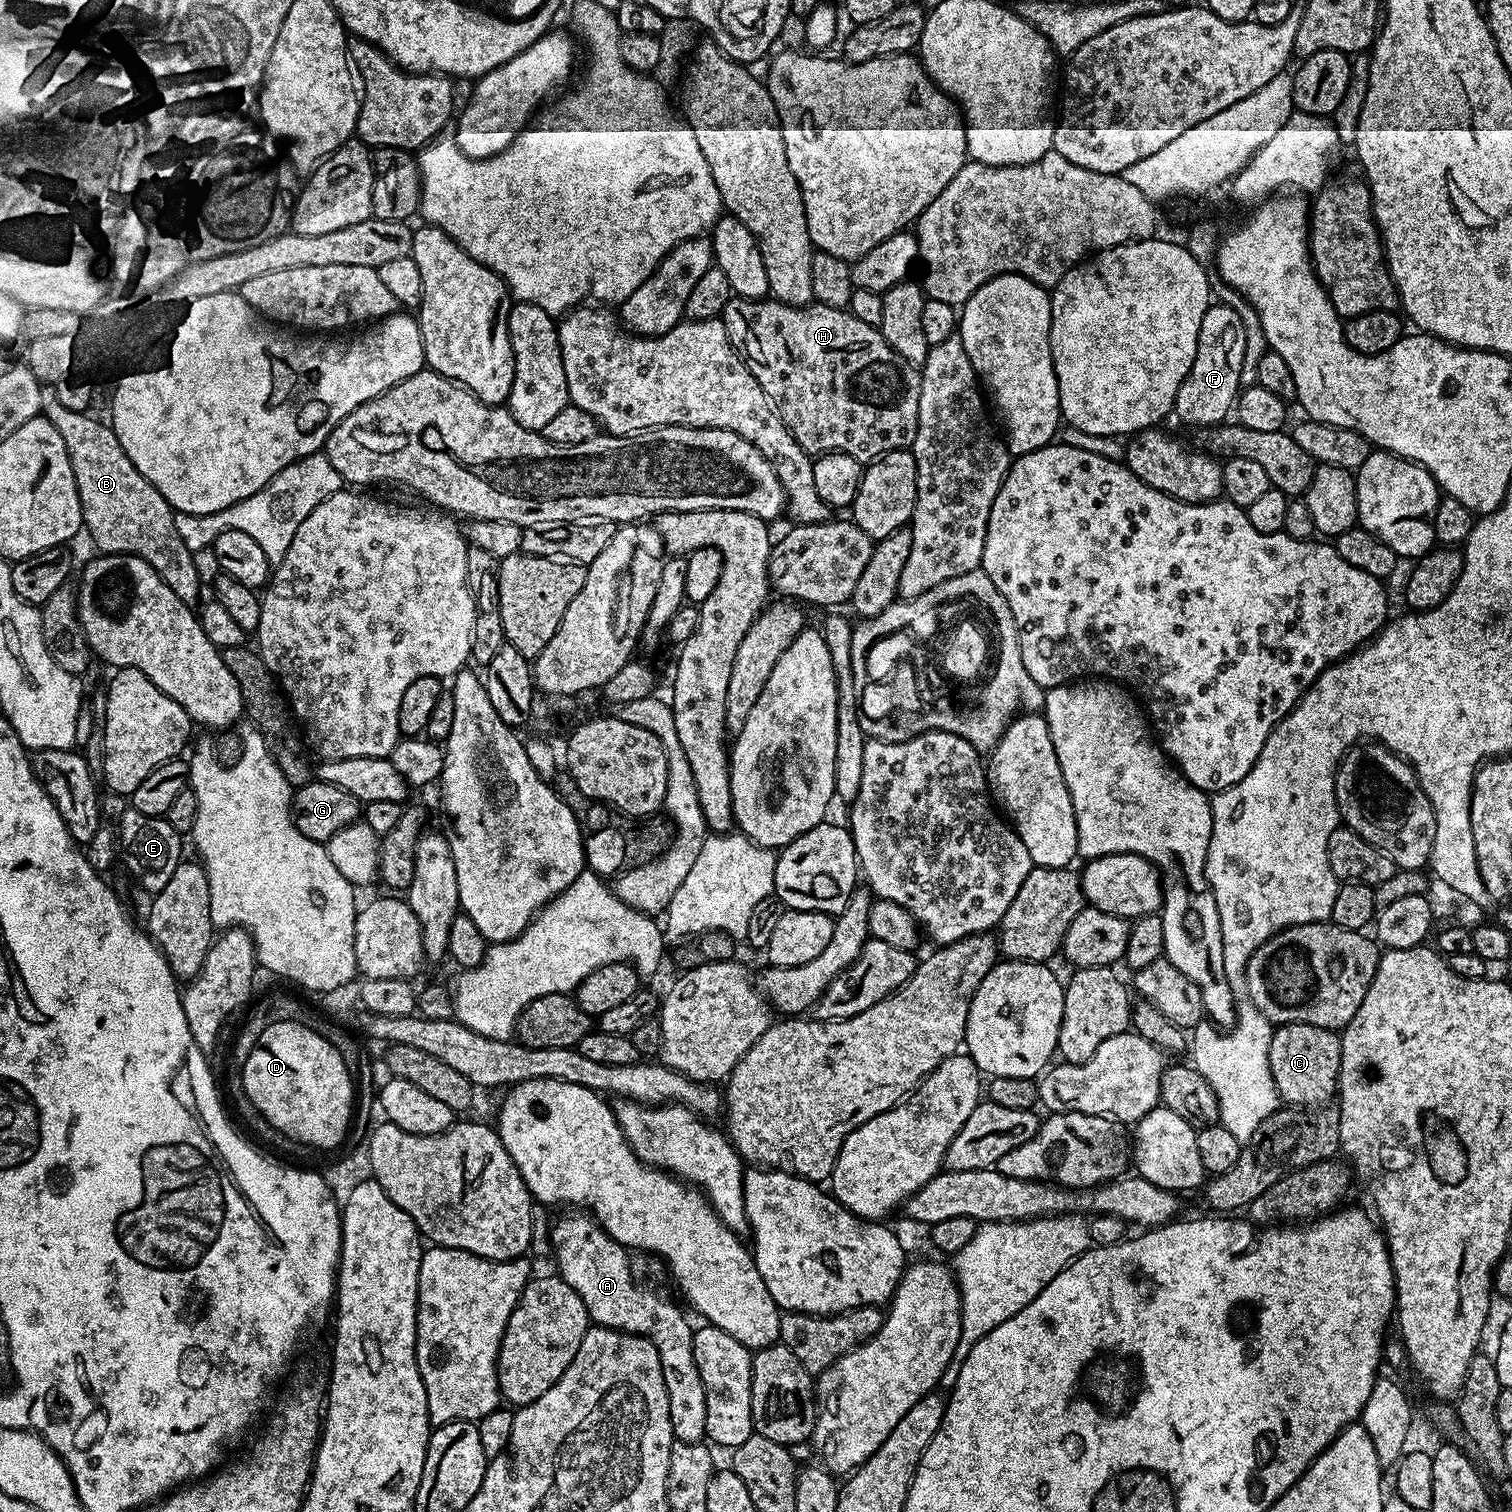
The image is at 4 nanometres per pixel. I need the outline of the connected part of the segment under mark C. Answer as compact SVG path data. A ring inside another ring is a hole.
M1281 1024L1270 1042L1270 1074L1274 1074L1281 1101L1288 1106L1324 1106L1337 1095L1340 1078L1340 1036L1333 1029L1309 1024Z

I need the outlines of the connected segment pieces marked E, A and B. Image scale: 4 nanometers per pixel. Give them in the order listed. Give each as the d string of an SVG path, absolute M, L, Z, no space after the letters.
M128 806L120 816L118 827L118 856L122 861L122 868L133 876L135 883L150 893L157 893L170 882L174 870L182 863L180 856L180 840L182 833L170 826L167 818L142 814L138 809Z
M580 1210L569 1212L572 1213L557 1224L555 1221L550 1228L550 1252L553 1257L556 1255L555 1271L582 1298L593 1325L632 1332L654 1342L662 1358L673 1437L691 1444L701 1443L706 1430L706 1390L698 1366L694 1366L693 1325L688 1325L687 1318L670 1301L663 1300L654 1289L636 1280L629 1249L610 1238L591 1215Z
M41 384L40 389L40 415L55 426L58 434L62 434L62 442L66 442L66 454L70 454L78 498L82 502L84 528L100 547L99 551L104 554L122 552L125 556L137 556L150 562L162 582L166 582L182 602L195 605L202 585L198 570L194 570L193 551L186 548L175 526L174 509L134 466L134 462L126 458L126 450L122 450L122 442L118 442L111 426L95 420L88 412L62 406L56 397L55 384Z

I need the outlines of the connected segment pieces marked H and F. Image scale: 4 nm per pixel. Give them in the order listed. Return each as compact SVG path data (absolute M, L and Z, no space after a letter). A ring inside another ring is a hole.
M734 298L726 302L722 319L736 353L743 358L750 374L758 378L758 386L762 386L798 446L809 456L845 452L855 460L871 462L888 452L911 449L918 430L921 369L899 356L882 338L879 328L858 322L851 312L841 308L815 302L792 308L771 298Z
M1213 303L1202 318L1202 330L1198 330L1198 350L1190 374L1186 374L1176 395L1175 419L1200 428L1225 423L1242 391L1240 375L1245 354L1246 330L1242 318L1230 306Z

